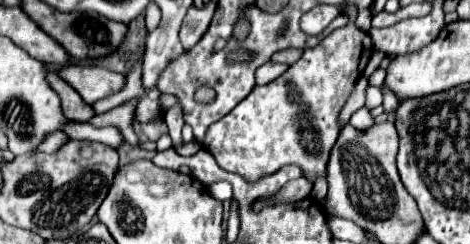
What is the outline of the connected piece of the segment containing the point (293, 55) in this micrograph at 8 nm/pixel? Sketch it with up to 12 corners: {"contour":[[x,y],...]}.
{"contour":[[297,48],[281,50],[271,56],[273,62],[293,64],[299,60],[303,50]]}

